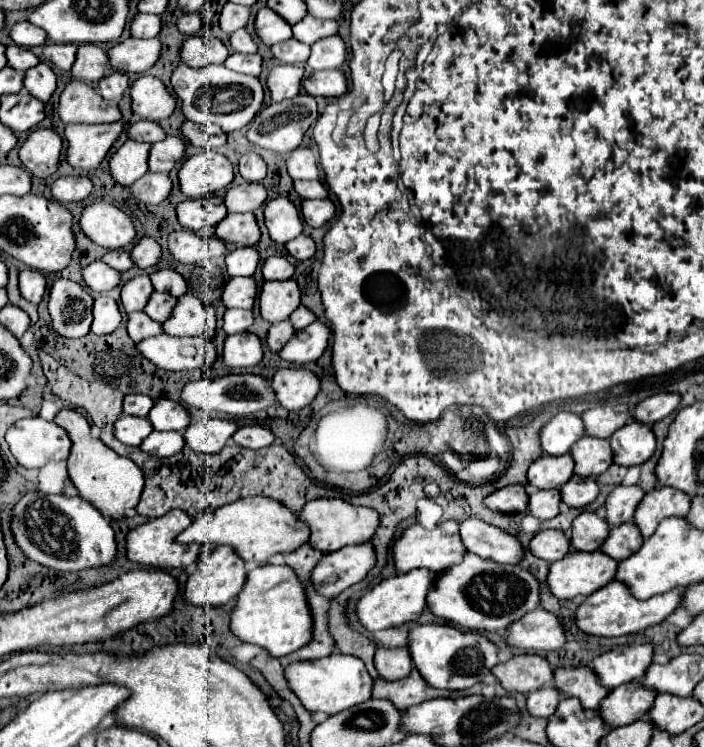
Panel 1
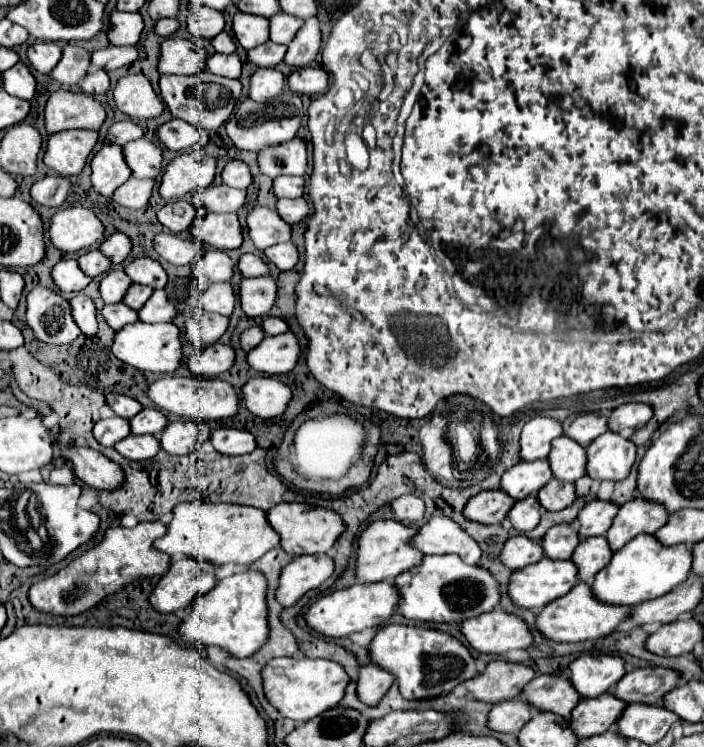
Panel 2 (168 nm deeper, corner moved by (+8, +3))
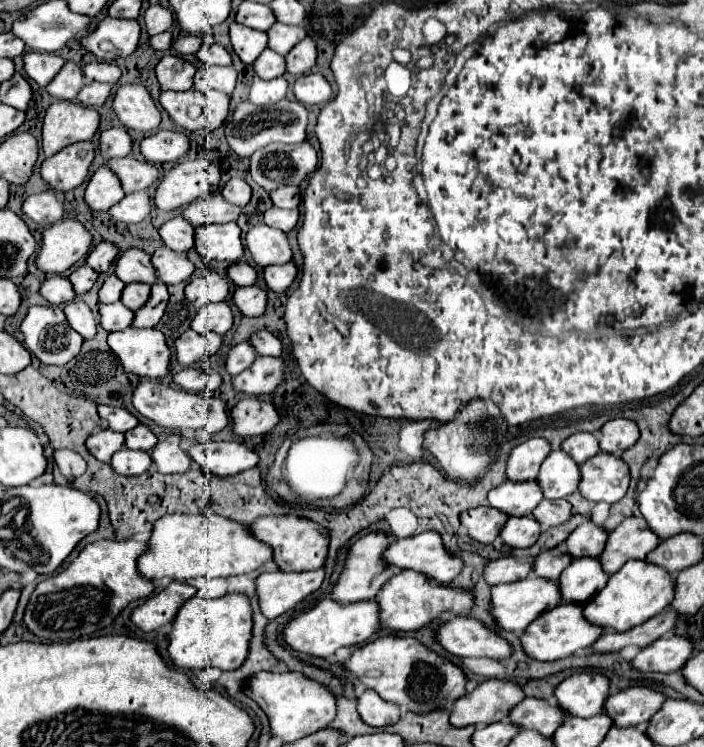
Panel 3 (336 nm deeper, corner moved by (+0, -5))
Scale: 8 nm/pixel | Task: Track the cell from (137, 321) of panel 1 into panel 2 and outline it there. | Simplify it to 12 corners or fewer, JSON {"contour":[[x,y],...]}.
{"contour":[[108,304],[102,316],[112,330],[138,320],[138,312],[126,304]]}

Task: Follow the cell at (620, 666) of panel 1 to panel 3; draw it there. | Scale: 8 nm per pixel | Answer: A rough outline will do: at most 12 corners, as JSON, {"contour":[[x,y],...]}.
{"contour":[[578,672],[554,692],[570,714],[604,712],[610,680]]}

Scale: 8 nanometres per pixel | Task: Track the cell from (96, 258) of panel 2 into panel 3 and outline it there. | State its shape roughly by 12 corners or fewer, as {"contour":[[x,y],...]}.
{"contour":[[88,264],[74,270],[68,278],[76,294],[88,292],[100,272]]}

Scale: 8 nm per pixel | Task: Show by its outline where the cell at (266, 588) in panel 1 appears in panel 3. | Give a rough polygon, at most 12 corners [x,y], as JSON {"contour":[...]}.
{"contour":[[246,594],[190,598],[168,634],[182,670],[236,670],[252,636]]}

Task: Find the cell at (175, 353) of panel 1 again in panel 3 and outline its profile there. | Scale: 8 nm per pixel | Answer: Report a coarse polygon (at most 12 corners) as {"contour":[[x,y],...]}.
{"contour":[[156,328],[112,332],[124,372],[170,374],[172,352]]}

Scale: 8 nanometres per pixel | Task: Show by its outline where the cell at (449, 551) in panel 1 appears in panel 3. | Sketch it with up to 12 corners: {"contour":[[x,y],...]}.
{"contour":[[370,532],[356,540],[332,590],[344,604],[372,600],[390,576],[382,552],[392,536]]}

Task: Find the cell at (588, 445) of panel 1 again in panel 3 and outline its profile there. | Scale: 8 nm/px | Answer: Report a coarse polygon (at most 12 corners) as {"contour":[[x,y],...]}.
{"contour":[[554,450],[542,462],[538,482],[544,498],[578,490],[580,468]]}

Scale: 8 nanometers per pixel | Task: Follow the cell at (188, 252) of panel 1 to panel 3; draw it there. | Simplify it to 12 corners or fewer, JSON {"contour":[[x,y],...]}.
{"contour":[[166,246],[152,254],[162,284],[178,284],[192,276],[186,254]]}

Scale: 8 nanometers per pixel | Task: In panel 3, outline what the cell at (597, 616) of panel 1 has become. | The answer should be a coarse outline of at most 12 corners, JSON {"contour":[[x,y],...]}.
{"contour":[[580,604],[540,614],[522,634],[534,660],[560,660],[592,646],[602,628]]}

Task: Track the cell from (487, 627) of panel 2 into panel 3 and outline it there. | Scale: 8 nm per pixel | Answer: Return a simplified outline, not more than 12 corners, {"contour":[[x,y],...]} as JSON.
{"contour":[[452,618],[438,642],[454,656],[496,658],[512,644],[480,620]]}

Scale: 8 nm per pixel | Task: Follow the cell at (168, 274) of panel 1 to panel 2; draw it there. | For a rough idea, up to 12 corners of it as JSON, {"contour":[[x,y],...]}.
{"contour":[[152,258],[126,262],[124,272],[136,284],[166,286],[164,268]]}

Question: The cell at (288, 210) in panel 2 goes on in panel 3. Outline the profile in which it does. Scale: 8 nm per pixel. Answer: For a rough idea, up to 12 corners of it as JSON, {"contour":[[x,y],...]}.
{"contour":[[270,208],[262,222],[290,232],[298,224],[300,210]]}

